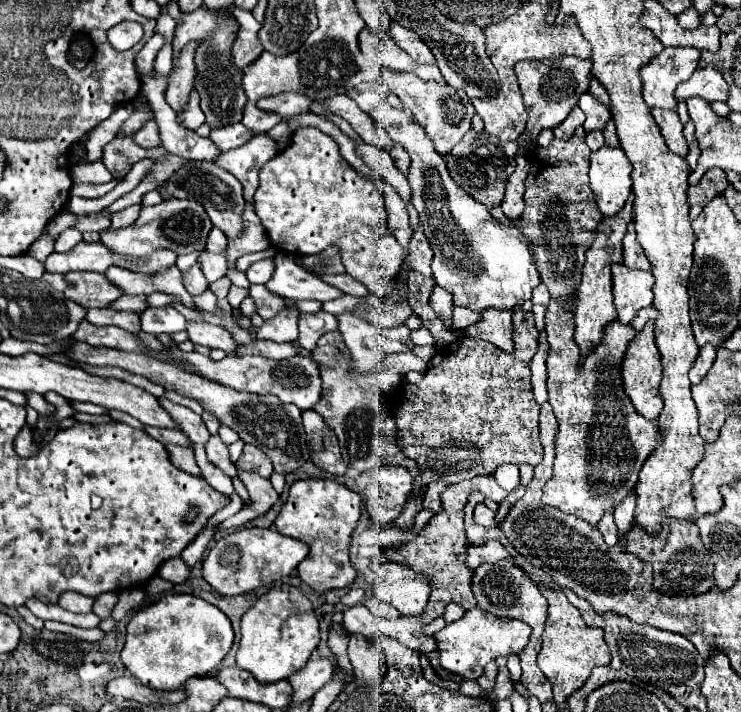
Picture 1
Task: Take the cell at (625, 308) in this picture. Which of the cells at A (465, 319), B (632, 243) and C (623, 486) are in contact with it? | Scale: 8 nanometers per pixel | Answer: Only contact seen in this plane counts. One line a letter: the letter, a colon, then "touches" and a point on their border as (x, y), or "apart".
A: apart
B: touches (634, 268)
C: touches (622, 322)

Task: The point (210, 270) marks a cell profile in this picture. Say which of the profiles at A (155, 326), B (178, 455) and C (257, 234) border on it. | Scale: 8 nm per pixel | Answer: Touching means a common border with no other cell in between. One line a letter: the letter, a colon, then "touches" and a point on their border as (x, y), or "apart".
A: apart
B: apart
C: touches (227, 263)

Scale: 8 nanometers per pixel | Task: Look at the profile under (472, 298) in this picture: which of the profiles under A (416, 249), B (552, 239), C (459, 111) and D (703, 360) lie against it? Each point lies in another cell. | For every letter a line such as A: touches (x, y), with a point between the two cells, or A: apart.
A: touches (431, 250)
B: touches (531, 249)
C: touches (428, 137)
D: apart

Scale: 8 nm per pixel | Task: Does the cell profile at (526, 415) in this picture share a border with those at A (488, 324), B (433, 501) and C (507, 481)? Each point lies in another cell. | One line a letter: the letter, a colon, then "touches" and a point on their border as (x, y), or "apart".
A: touches (494, 344)
B: touches (432, 482)
C: touches (504, 463)

